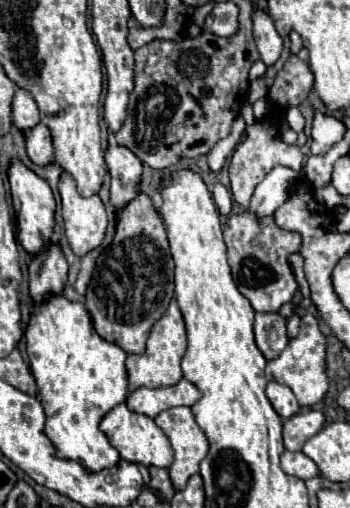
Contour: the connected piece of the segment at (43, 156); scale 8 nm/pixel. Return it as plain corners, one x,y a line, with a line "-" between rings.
38,123
36,127
28,129
24,133
26,137
26,151
32,163
36,165
48,165
54,161
54,147
50,139
50,129
44,123

